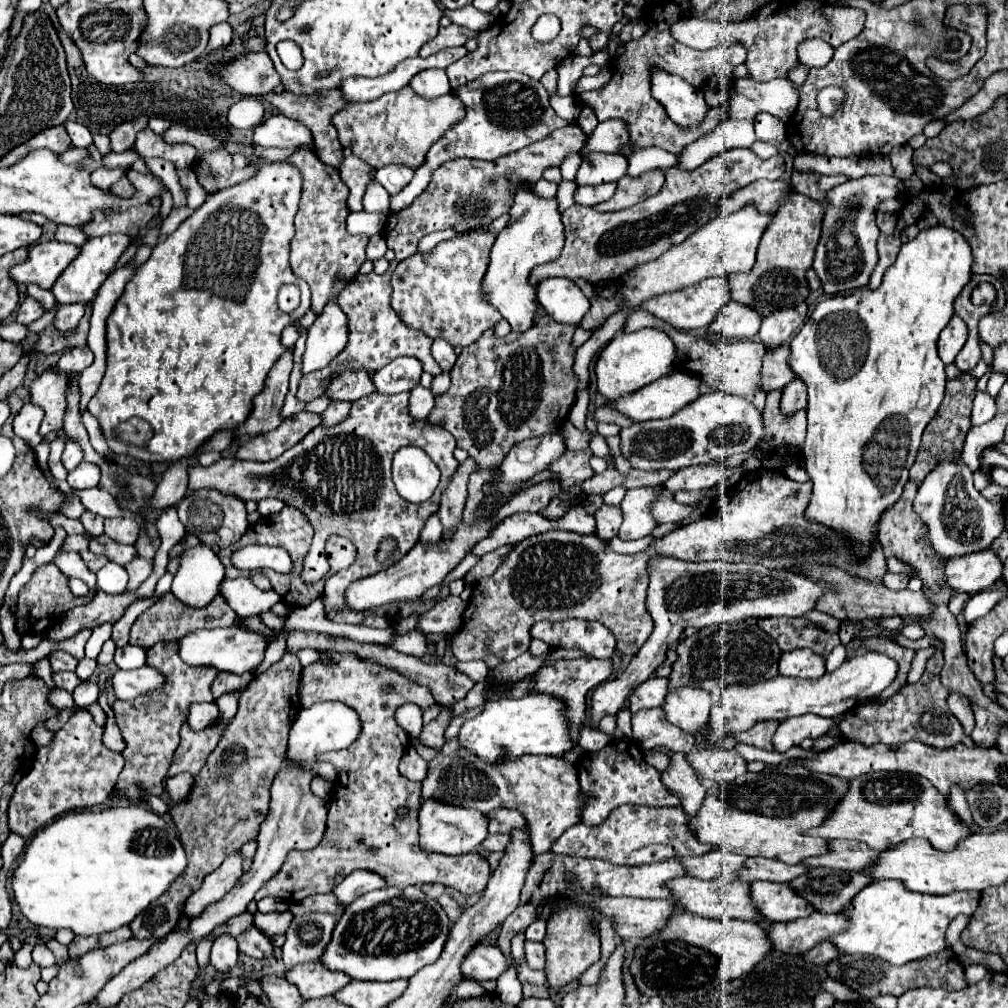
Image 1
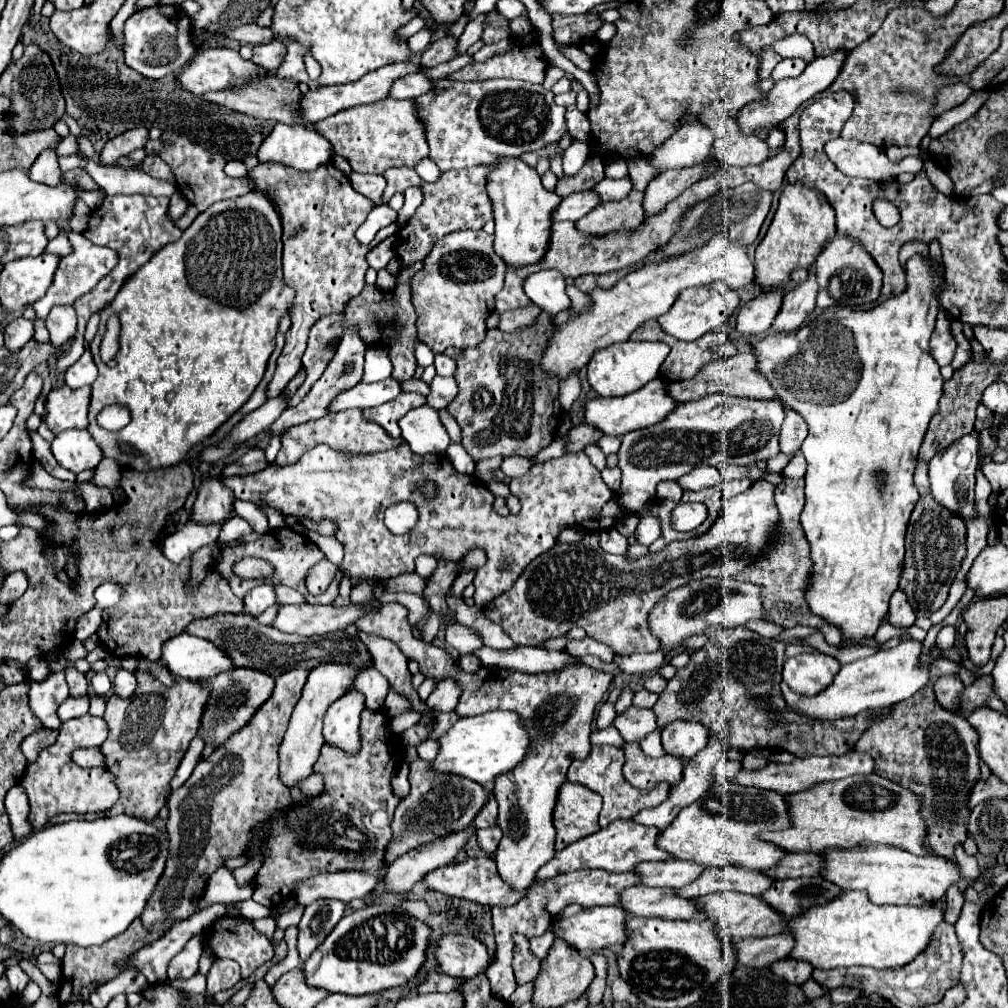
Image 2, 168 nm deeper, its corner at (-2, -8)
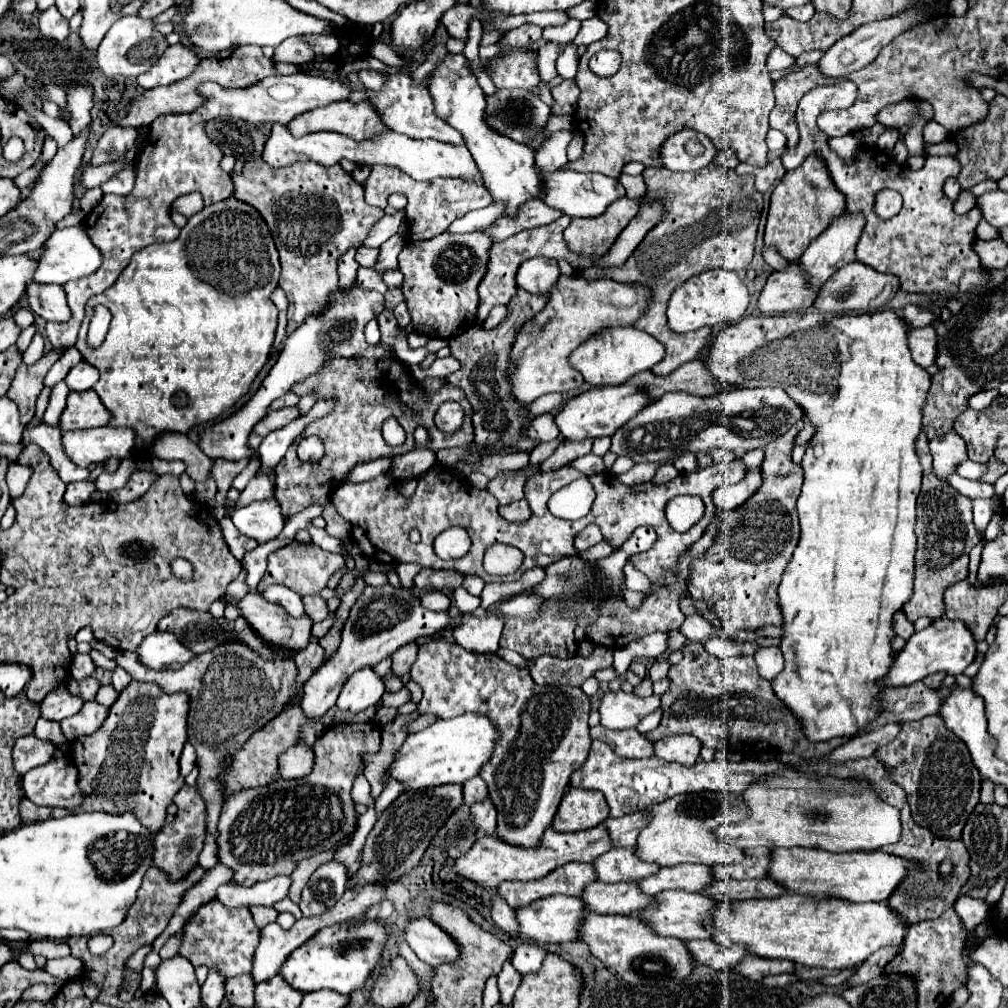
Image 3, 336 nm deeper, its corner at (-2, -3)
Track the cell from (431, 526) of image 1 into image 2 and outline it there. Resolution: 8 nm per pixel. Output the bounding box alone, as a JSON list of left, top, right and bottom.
[415,554,437,578]

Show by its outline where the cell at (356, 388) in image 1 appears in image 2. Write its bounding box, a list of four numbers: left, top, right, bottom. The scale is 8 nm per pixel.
[269,328,365,434]

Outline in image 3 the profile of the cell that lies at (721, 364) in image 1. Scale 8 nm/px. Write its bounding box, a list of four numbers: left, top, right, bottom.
[581,163,763,375]

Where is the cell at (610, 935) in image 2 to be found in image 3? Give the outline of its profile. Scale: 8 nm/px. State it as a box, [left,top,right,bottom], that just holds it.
[515,895,585,943]

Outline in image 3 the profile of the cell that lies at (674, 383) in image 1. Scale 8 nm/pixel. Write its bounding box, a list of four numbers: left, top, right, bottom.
[553,385,647,441]

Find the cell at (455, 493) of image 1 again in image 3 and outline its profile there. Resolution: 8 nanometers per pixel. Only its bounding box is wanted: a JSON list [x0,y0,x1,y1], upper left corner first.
[391,643,417,677]

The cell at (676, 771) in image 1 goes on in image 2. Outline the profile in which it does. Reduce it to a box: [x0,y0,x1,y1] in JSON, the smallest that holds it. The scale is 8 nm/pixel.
[623,744,683,790]

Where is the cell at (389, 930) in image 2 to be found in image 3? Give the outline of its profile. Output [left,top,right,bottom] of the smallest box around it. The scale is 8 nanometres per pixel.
[279,919,391,995]

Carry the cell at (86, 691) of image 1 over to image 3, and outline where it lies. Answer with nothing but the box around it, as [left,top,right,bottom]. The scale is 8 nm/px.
[41,687,83,721]

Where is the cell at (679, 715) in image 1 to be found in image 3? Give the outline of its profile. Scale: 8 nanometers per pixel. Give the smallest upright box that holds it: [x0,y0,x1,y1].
[655,735,701,765]

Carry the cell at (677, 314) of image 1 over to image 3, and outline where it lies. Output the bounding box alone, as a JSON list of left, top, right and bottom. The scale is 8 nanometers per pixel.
[667,269,749,333]

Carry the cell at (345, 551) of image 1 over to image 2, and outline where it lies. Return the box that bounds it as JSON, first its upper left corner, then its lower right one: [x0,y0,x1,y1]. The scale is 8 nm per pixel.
[215,528,339,604]

